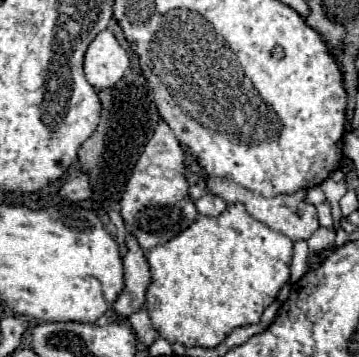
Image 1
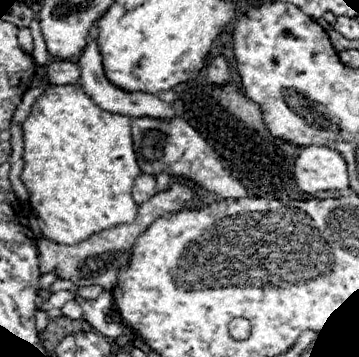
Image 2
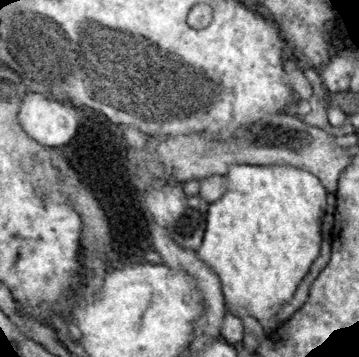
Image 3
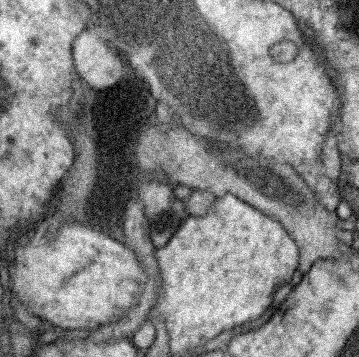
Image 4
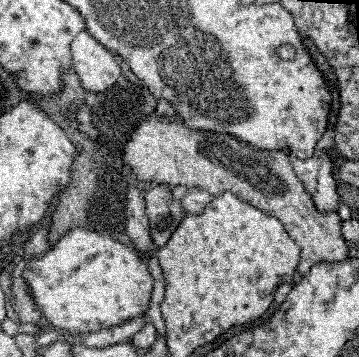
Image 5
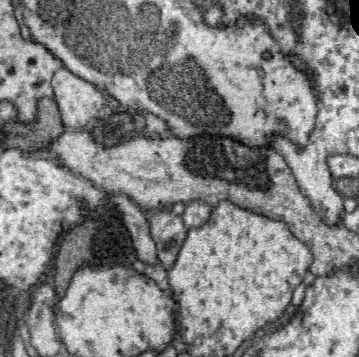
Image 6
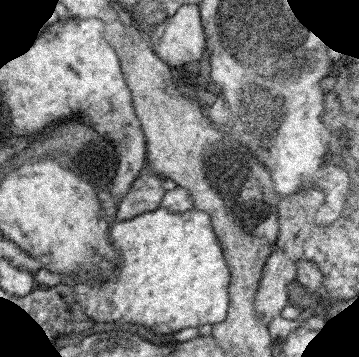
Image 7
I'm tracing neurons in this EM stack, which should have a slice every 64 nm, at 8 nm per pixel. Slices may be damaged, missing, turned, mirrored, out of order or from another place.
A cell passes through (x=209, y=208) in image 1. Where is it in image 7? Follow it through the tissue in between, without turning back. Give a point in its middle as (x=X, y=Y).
(x=178, y=200)

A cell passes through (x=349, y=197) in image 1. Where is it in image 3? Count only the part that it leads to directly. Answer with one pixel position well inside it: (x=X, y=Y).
(x=336, y=117)

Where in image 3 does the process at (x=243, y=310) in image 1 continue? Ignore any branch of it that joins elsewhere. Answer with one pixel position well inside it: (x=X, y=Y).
(x=263, y=234)

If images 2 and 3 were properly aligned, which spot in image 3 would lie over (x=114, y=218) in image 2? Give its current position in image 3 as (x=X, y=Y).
(x=256, y=175)

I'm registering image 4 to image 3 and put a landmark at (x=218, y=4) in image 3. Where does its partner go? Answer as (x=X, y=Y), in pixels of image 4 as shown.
(x=304, y=51)

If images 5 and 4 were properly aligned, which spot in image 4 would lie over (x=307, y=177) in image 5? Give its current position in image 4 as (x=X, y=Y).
(x=307, y=177)

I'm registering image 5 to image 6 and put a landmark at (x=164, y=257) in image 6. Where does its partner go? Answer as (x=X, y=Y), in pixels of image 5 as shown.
(x=156, y=236)

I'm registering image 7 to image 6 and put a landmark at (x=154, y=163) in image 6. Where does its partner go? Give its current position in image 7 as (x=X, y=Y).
(x=188, y=138)

